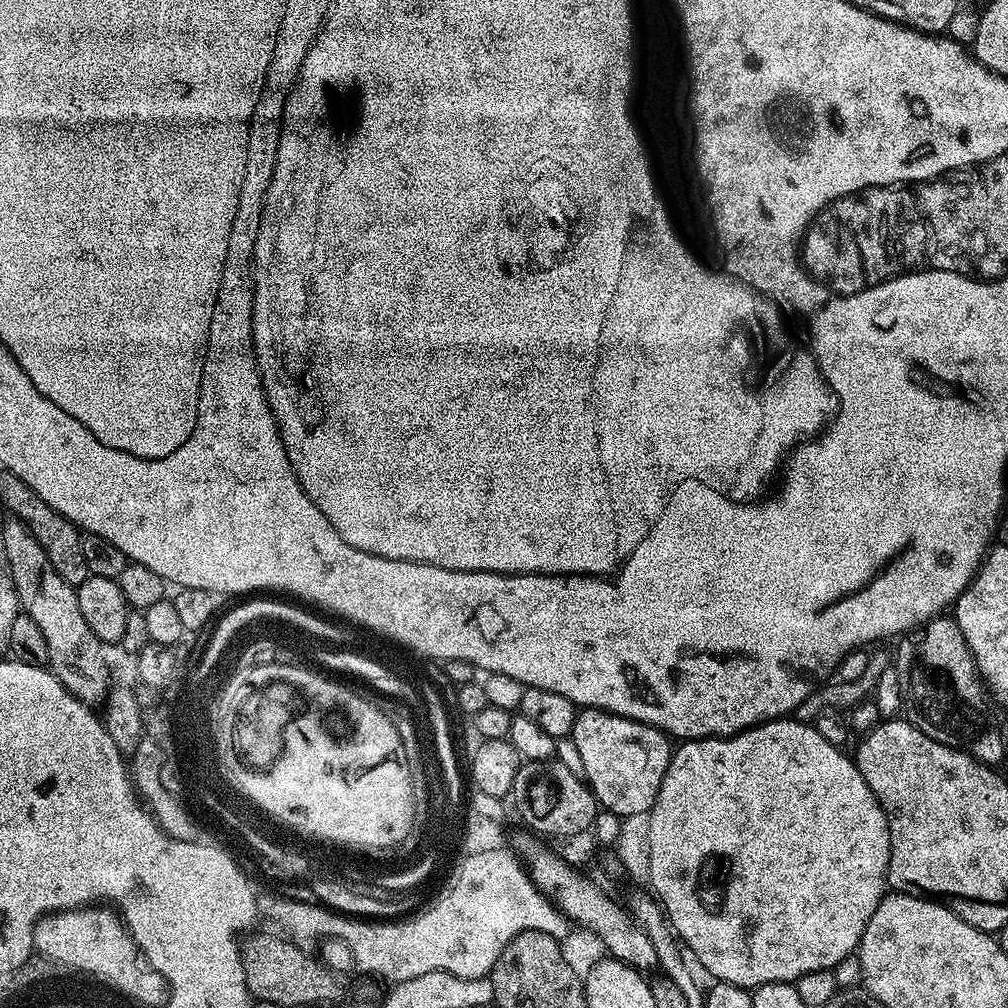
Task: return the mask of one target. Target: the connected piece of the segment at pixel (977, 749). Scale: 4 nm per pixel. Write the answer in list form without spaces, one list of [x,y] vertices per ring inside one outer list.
[[[941,614],[935,620],[929,620],[922,627],[915,629],[899,641],[894,651],[894,667],[898,674],[898,682],[904,699],[903,715],[922,734],[934,738],[951,748],[960,748],[969,752],[976,760],[989,766],[999,765],[1004,756],[1004,732],[992,713],[993,705],[990,703],[989,693],[982,683],[976,664],[972,661],[972,652],[962,638],[962,630],[957,626],[955,619]]]

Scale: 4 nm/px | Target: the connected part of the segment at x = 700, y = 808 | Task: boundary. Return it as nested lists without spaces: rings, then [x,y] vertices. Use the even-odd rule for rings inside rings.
[[[781,718],[779,720],[767,720],[766,723],[760,724],[757,728],[748,728],[744,732],[739,732],[736,736],[713,736],[711,740],[686,740],[683,741],[673,751],[672,760],[668,764],[666,774],[662,778],[662,786],[658,790],[658,798],[654,802],[652,811],[649,816],[649,834],[648,834],[648,852],[649,852],[649,881],[652,886],[655,899],[663,909],[667,917],[667,923],[672,931],[678,937],[681,945],[687,951],[692,951],[696,955],[696,960],[709,972],[710,975],[716,976],[717,981],[733,984],[739,988],[755,990],[762,984],[779,984],[781,982],[794,982],[802,974],[810,974],[814,970],[833,969],[842,958],[853,955],[859,949],[860,939],[866,930],[866,922],[870,922],[870,914],[878,910],[878,902],[886,894],[886,885],[888,883],[888,863],[890,862],[890,826],[886,822],[886,814],[882,810],[880,803],[874,798],[870,786],[862,778],[862,774],[856,769],[853,757],[845,754],[841,749],[830,746],[822,734],[811,723],[795,718]]]

